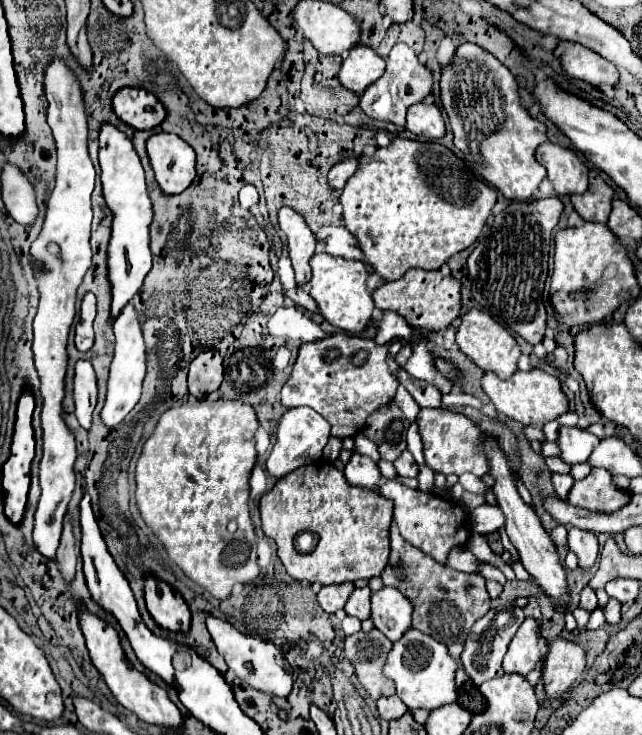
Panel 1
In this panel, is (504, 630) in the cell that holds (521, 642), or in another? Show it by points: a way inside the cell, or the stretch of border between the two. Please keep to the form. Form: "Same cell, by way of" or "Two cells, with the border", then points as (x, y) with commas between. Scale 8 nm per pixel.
Two cells, with the border (504, 673), (502, 661), (505, 652), (508, 650), (512, 637), (514, 637), (525, 618)

